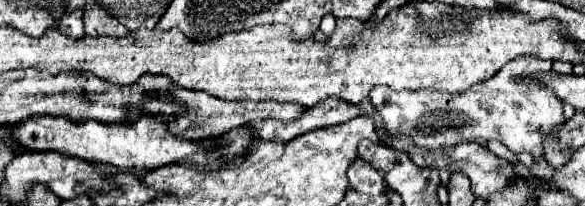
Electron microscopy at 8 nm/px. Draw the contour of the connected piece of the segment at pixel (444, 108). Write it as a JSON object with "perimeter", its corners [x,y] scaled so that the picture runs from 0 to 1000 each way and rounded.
{"perimeter":[[[887,272],[877,282],[870,311],[863,311],[863,330],[856,330],[856,350],[850,350],[850,369],[812,408],[809,427],[802,427],[798,447],[788,456],[764,456],[764,447],[747,447],[747,437],[685,437],[685,447],[672,447],[668,427],[638,427],[638,447],[631,456],[641,534],[651,553],[658,621],[668,660],[675,650],[696,650],[709,680],[713,709],[730,718],[730,728],[747,728],[757,709],[774,709],[785,689],[809,689],[815,670],[826,680],[853,680],[860,689],[874,738],[887,748],[887,738],[904,738],[908,757],[928,757],[925,738],[925,680],[932,660],[932,641],[952,621],[956,602],[966,592],[962,563],[962,505],[938,447],[928,437],[921,408],[915,398],[901,398],[901,369],[908,359],[921,359],[921,350],[935,350],[942,340],[942,291],[925,291],[918,272]]]}

